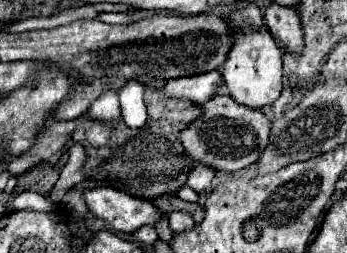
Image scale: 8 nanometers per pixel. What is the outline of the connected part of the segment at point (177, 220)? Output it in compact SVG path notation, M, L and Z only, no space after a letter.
M180 211L172 213L172 215L168 217L168 221L170 221L170 229L172 229L174 233L184 233L184 231L188 231L188 229L194 227L194 219L192 219L192 215L188 215L188 213L180 213Z

